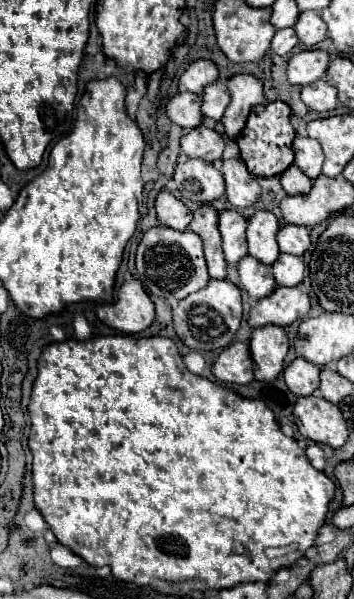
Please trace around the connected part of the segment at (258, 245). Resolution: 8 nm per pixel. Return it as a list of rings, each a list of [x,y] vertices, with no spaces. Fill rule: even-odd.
[[[258,210],[248,220],[248,254],[266,266],[272,266],[280,250],[276,244],[276,232],[280,228],[278,218],[268,210]]]

